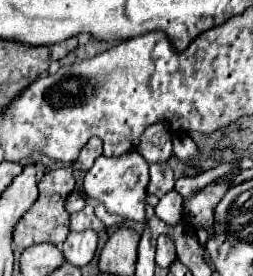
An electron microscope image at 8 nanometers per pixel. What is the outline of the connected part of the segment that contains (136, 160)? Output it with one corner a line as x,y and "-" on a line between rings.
129,151
121,157
103,157
103,155
97,157
95,165
87,171
83,179
83,189
89,199
103,203
109,213
147,225
147,217
145,217
147,181
149,181
149,163
137,151

